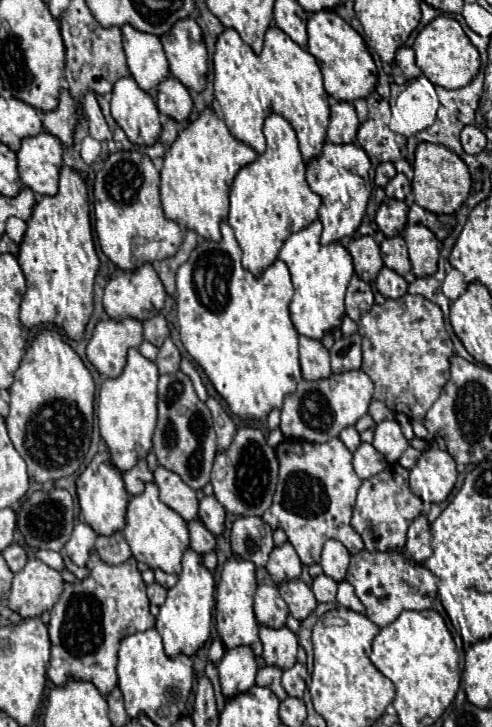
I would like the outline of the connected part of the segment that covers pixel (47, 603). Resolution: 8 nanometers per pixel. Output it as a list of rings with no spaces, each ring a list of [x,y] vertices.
[[[30,556],[26,566],[14,574],[8,606],[22,618],[36,618],[56,604],[62,588],[64,580],[60,572]]]

